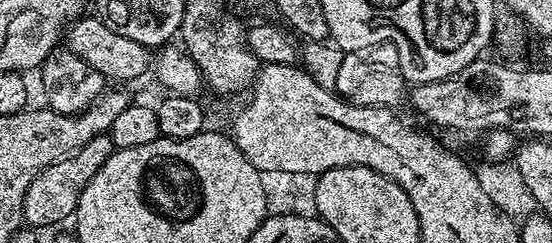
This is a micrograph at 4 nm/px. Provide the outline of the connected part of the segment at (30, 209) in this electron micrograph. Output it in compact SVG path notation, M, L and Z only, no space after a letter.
M103 135L92 139L90 143L84 143L74 153L70 153L64 159L52 163L28 187L24 195L24 207L22 208L22 219L27 226L43 227L42 225L58 225L75 216L80 203L80 195L88 183L92 183L92 175L104 167L104 163L115 152L114 142L109 136Z

